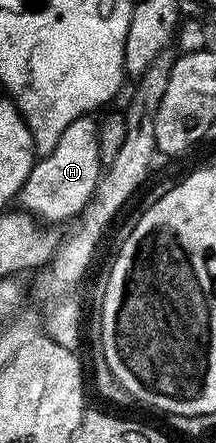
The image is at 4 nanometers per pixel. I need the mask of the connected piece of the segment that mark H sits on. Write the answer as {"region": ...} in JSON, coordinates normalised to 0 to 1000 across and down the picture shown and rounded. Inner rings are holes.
{"region":[[[389,260],[329,273],[329,282],[292,291],[292,309],[273,309],[255,336],[236,336],[227,350],[194,350],[157,366],[144,391],[88,433],[93,465],[130,483],[213,506],[269,508],[264,503],[292,501],[296,494],[333,497],[370,488],[389,476],[477,393],[449,316],[458,278],[440,271],[431,260]]]}

